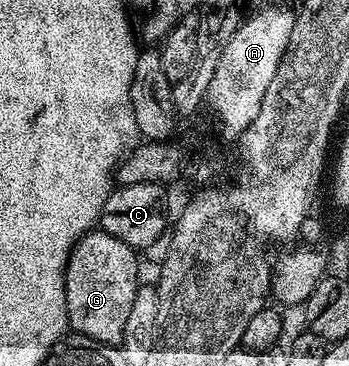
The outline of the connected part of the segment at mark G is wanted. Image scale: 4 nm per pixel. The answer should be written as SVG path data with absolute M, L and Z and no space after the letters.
M95 228L74 246L66 262L64 296L66 297L66 320L75 335L91 338L104 346L121 343L124 324L128 324L128 312L136 300L137 262L135 247L116 240L101 228Z

